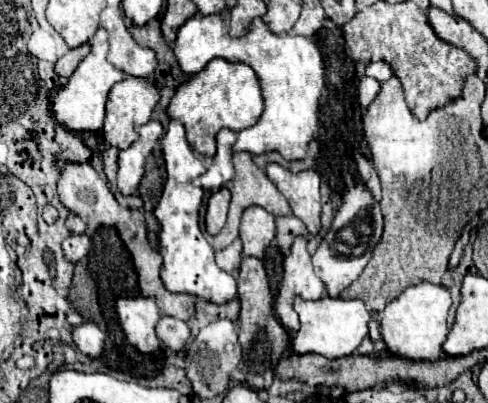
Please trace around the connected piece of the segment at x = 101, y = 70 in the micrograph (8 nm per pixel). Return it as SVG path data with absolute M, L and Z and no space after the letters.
M98 28L96 36L90 40L90 54L78 64L74 74L70 76L68 84L52 94L52 114L54 118L68 130L82 132L82 130L100 130L106 118L106 102L110 88L124 78L124 72L112 66L106 58L108 54L108 32Z

